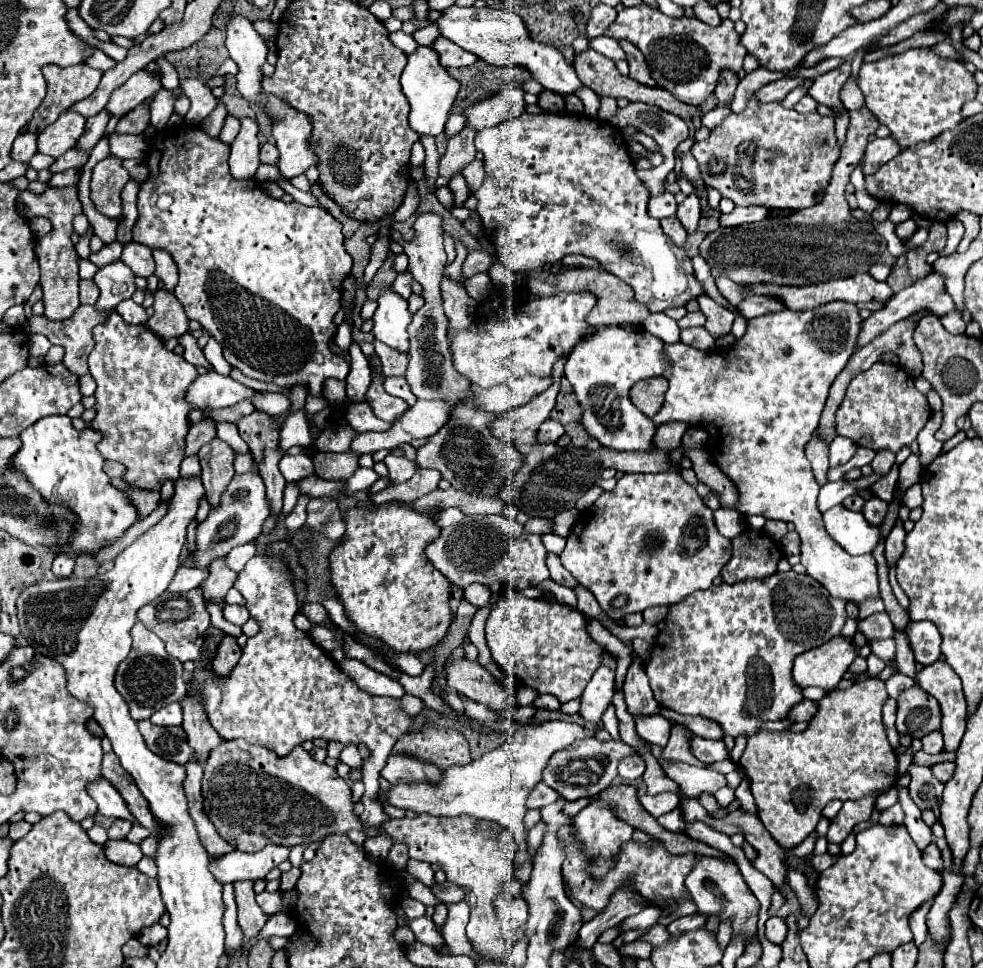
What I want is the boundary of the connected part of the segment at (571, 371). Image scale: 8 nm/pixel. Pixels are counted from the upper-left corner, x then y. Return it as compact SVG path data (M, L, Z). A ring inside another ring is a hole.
M617 325L599 327L589 341L573 347L567 363L565 377L569 379L579 405L583 407L583 425L591 437L603 447L615 451L649 451L653 449L655 425L645 417L629 399L633 383L661 375L669 363L663 353L663 341L645 329L625 331Z

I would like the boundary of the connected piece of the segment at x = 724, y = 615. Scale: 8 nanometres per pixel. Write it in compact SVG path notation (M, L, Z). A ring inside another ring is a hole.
M789 571L773 573L765 579L739 581L735 585L711 585L707 591L697 591L685 597L685 601L669 607L665 629L657 635L651 647L645 673L661 707L681 715L701 715L711 719L721 725L723 737L751 737L761 731L765 721L785 719L789 711L803 701L801 687L791 675L793 659L803 651L827 643L833 635L839 635L845 619L845 601L831 597L827 589L809 575ZM665 637L671 637L671 643L665 645Z

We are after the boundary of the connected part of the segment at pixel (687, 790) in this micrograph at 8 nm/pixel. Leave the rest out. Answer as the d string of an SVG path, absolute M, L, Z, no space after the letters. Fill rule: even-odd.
M651 745L651 749L657 761L663 765L665 775L677 782L681 793L687 797L699 799L701 793L715 793L717 789L727 785L725 775L717 773L715 769L703 769L703 767L695 767L689 763L675 763L675 761L669 763L661 759L661 747Z

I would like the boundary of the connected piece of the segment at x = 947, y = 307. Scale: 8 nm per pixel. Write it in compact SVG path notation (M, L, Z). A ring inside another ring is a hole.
M933 271L933 273L929 273L929 277L925 277L925 281L917 281L917 283L913 283L911 287L907 287L907 289L899 291L897 295L893 295L893 297L887 301L885 309L871 313L871 317L869 317L867 321L863 321L863 327L861 327L861 333L859 333L859 347L863 347L863 345L867 345L869 341L873 341L873 337L885 333L885 329L889 329L893 323L897 323L897 321L901 321L901 319L907 319L909 315L913 315L913 313L917 313L917 311L921 311L921 309L931 311L931 313L943 317L943 315L949 313L953 307L955 307L955 305L953 305L953 299L947 295L947 289L945 289L945 279L941 277L941 273Z

